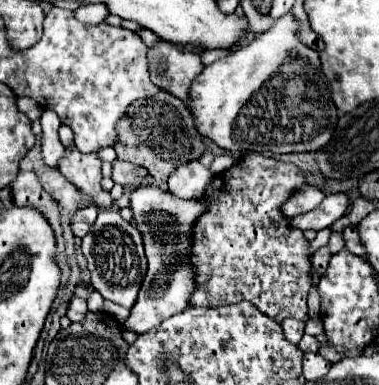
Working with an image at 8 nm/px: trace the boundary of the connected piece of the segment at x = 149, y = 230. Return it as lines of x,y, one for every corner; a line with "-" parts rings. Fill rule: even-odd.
148,184
140,186
130,196
130,208
134,214
134,226
142,234
148,272
144,276
136,304
130,310
130,318
124,322
124,328
144,334
156,328
168,316
182,312
190,306
190,296
196,290
196,268
190,264
190,252
194,242
196,220
208,210
198,200
182,200
164,192
160,186

